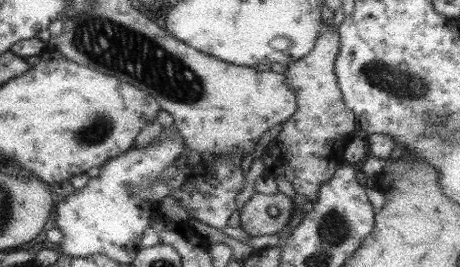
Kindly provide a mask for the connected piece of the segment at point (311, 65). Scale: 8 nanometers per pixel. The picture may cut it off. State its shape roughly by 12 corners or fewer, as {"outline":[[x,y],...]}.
{"outline":[[328,19],[286,65],[295,113],[259,154],[298,203],[345,163],[356,117],[333,73]]}

